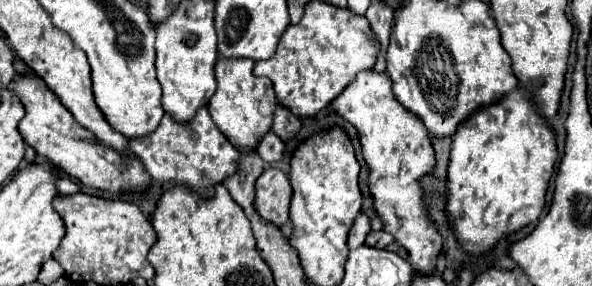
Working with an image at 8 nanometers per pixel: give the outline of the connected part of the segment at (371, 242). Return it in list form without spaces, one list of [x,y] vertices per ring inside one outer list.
[[[372,231],[372,233],[368,233],[368,239],[364,241],[364,245],[376,247],[376,249],[384,249],[392,241],[394,241],[392,235],[388,235],[386,231]]]

